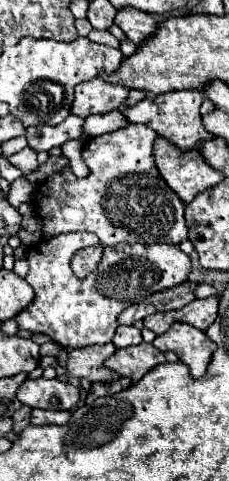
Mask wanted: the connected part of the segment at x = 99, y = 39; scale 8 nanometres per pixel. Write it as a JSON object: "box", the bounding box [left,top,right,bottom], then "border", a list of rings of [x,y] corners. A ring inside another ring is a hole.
{"box":[87,30,119,48],"border":[[[91,30],[87,38],[89,38],[91,42],[97,42],[97,44],[107,44],[107,46],[113,46],[113,48],[119,46],[119,40],[113,38],[107,30]]]}

